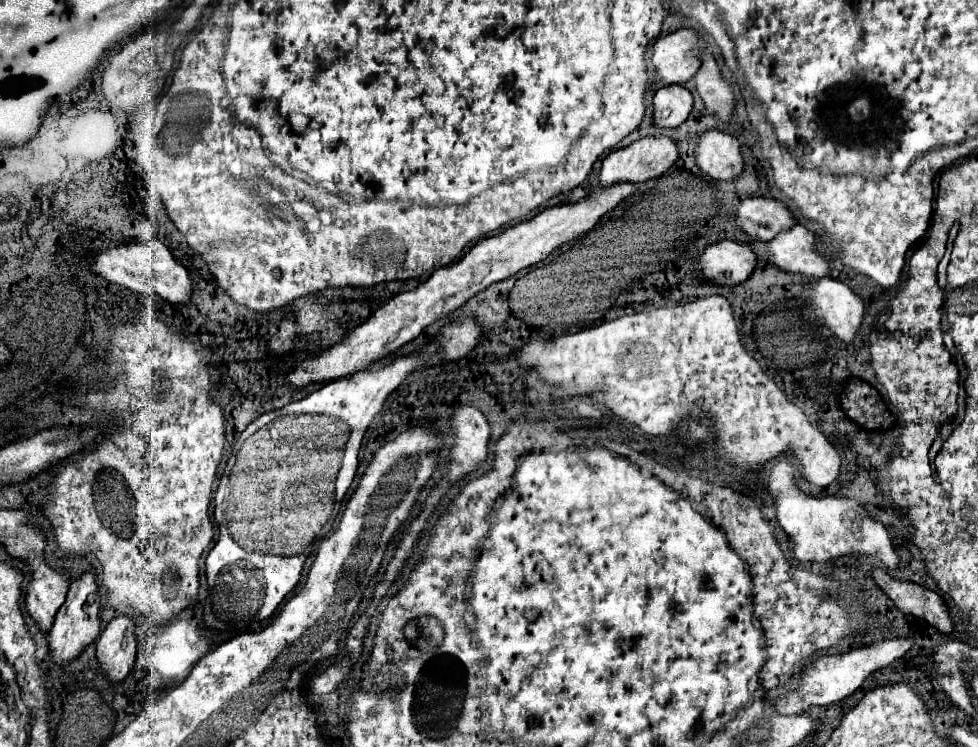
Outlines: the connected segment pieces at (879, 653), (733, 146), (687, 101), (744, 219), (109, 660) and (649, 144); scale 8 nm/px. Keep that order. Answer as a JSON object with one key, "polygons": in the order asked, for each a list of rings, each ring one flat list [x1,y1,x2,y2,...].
{"polygons":[[[887,638,887,640,873,642,867,648,857,648,857,650,845,652,841,656,817,658,815,662,807,664,805,680,801,682,799,690,789,692,777,700,777,704,775,704,777,712,779,714,799,714,799,712,805,712,813,704,825,706,825,704,833,704,837,700,843,700,847,696,851,696,863,684,863,680,869,678,875,670,889,666,893,660,901,658,909,648,911,648,909,638]],[[721,130,703,132,697,138,693,160,713,180,733,180,743,168,739,142]],[[663,86,653,96,653,126,677,128,693,108,693,96,683,86]],[[747,198,739,204,739,210,731,218,743,234,761,242,771,240,781,230,787,230,795,224,785,204,771,198]],[[125,614,113,618,97,640,97,658,113,682,119,682,129,674,135,660,135,650,135,622]],[[657,136,657,138,641,138,625,148,619,148,619,150,613,150,605,160,603,160,603,166,601,166,601,174,599,174,599,188,605,190,605,188,611,188,613,184,619,184,619,182,631,182,631,184,639,184,639,182,645,182,645,180,651,180,651,178,657,178,659,174,667,172,677,160,677,144,667,138,667,136]]]}

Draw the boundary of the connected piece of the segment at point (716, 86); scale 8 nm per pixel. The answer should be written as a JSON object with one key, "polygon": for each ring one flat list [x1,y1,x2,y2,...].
{"polygon":[[699,50,699,56,701,56,701,68,693,76,695,88,697,88,699,96,703,98,705,106,711,112,719,114,719,118,723,122,729,122,733,106,735,106,731,86,721,78,719,66,717,66,715,58,707,50]]}

